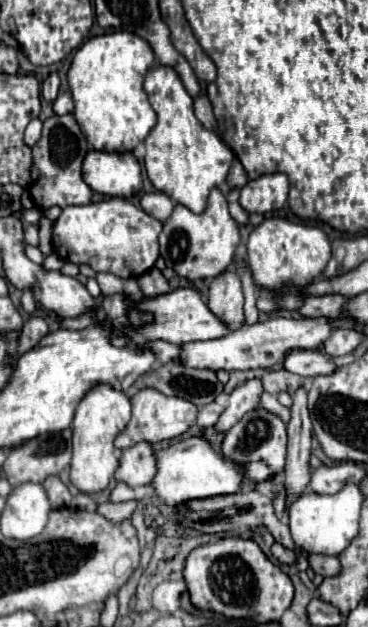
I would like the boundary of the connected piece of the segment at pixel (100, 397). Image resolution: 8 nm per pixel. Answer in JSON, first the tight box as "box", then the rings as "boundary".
{"box":[70,384,130,494],"boundary":[[[106,384],[92,388],[76,408],[74,416],[74,452],[70,464],[70,482],[86,494],[98,494],[110,486],[118,468],[118,456],[114,438],[126,428],[130,420],[130,400],[124,392],[114,390]]]}

